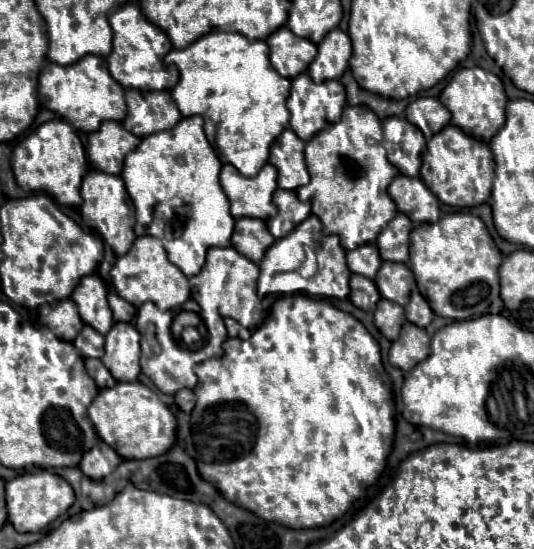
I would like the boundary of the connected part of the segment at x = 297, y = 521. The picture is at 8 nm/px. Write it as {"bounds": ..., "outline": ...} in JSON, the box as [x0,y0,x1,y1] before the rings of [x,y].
{"bounds":[178,294,396,529],"outline":[[[295,294],[280,297],[268,315],[268,351],[264,351],[266,357],[264,357],[264,353],[258,353],[254,349],[242,351],[242,339],[228,339],[226,345],[224,345],[224,355],[220,359],[212,359],[212,361],[204,361],[204,363],[196,365],[198,385],[194,389],[196,407],[192,411],[192,423],[188,421],[188,425],[182,427],[178,433],[178,439],[182,441],[182,447],[186,449],[186,453],[192,459],[196,459],[200,475],[206,481],[210,481],[212,485],[216,485],[228,501],[252,511],[258,517],[264,517],[266,521],[276,521],[290,529],[322,527],[322,525],[328,525],[334,519],[342,517],[350,509],[350,505],[356,499],[360,499],[370,485],[376,483],[376,479],[384,471],[396,432],[395,417],[392,415],[394,413],[392,383],[390,383],[388,373],[384,371],[384,365],[380,359],[380,347],[378,347],[376,339],[366,331],[366,327],[358,319],[354,319],[350,313],[336,309],[328,299]]]}

